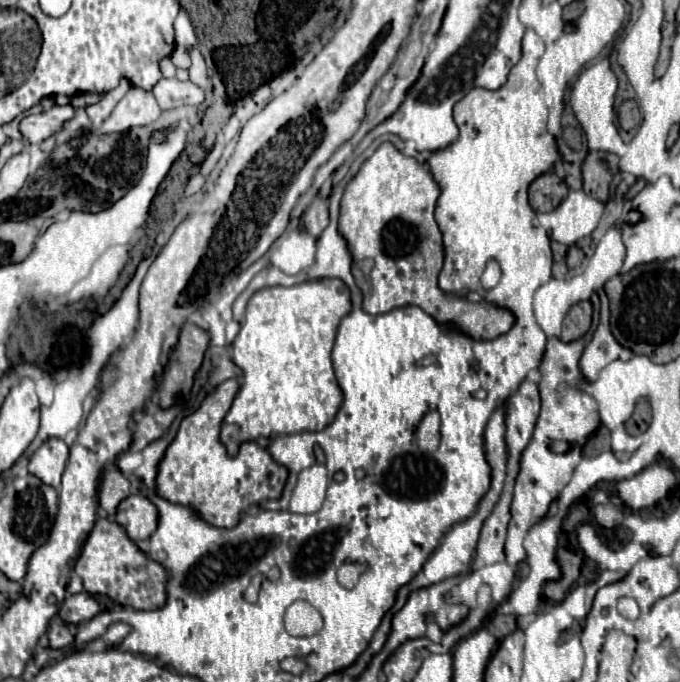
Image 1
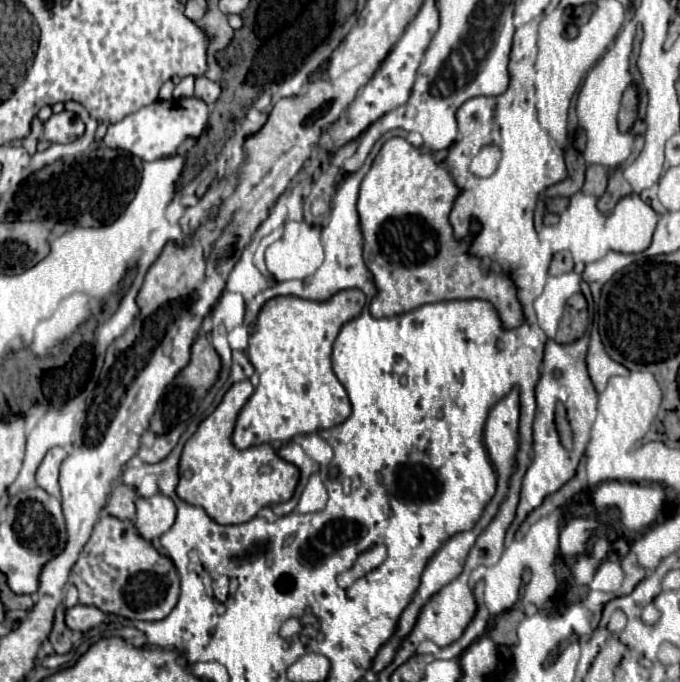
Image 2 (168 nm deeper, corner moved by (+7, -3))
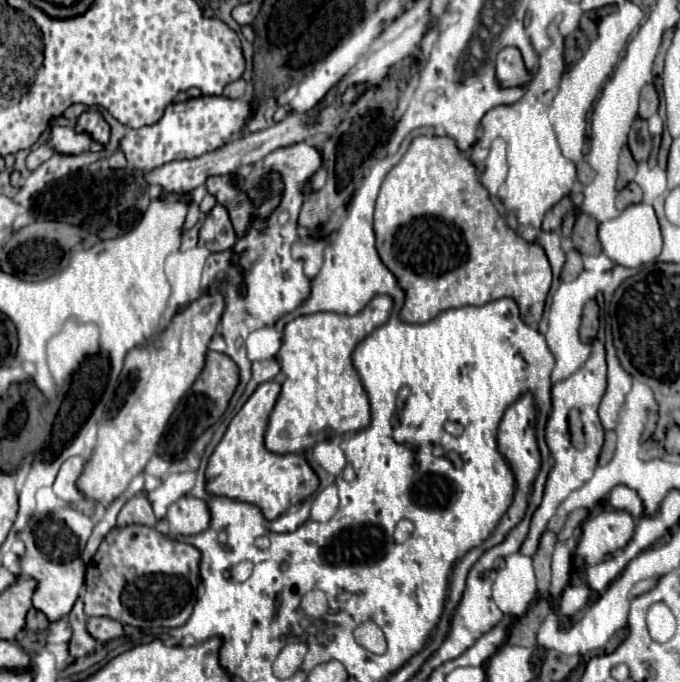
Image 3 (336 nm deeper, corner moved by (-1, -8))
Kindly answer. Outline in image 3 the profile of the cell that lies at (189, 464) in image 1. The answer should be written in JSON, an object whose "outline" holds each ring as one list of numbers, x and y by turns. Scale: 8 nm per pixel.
{"outline":[[268,381,262,383,252,397,244,403,238,415,230,421,222,441,214,449,208,469,206,469,206,487,214,495,230,497,236,501,246,501,258,505,266,519,276,519,288,507,308,499,318,489,318,475,308,465,302,453,278,455,266,449,264,433,268,427,268,417,278,401,280,383]]}

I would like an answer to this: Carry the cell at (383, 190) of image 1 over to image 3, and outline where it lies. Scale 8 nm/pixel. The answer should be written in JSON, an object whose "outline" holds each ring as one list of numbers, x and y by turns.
{"outline":[[420,135,412,141,410,149,406,151,406,155,402,157,402,161,386,175,384,183,382,183,382,189,380,189,380,195,378,195,378,201,376,201,376,213,374,213,374,231,376,231,376,249,380,253,380,259,384,261,384,265,396,275,400,287,406,291,406,303,404,303,404,309,400,313,400,317,408,323,426,323,430,319,434,319,438,313,446,311,446,309,454,309,454,307,464,307,464,305,484,305,484,303,490,303,490,301,496,301,496,299,502,299,502,297,512,297,518,307,520,307,520,315,524,319,524,323,528,325,536,325,542,317,542,311,544,311,544,301,546,301,546,295,550,291,550,285,552,285,552,269,550,269,550,263,548,263,548,257,544,253,544,249,534,243,534,241,526,241,522,239,510,225,508,221,498,213,494,201,490,199,490,193,488,189,480,183,480,177,476,173,476,167,470,159,466,159,462,155,462,151,456,147,456,141,448,135,444,137,426,137,426,135]]}

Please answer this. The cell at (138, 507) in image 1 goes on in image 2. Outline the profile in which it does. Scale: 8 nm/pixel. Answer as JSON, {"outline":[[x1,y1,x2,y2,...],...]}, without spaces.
{"outline":[[156,494,150,498,138,498,136,500,136,516,134,516,134,526,136,532,148,540,156,542,174,522,176,518,176,506,170,498]]}

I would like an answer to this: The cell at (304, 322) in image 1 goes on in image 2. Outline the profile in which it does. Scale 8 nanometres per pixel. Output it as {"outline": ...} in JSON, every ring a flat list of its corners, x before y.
{"outline":[[340,290,322,302,306,300,306,298,298,298,298,296,276,296,276,298,270,298,262,306,258,320,252,324,254,328,248,336,248,348,244,350,244,354,248,356,250,364,254,366,260,382,236,418,236,426,234,426,234,434,232,434,232,444,236,448,242,450,248,446,258,446,258,444,274,442,274,440,288,442,294,436,314,434,318,430,332,428,332,426,340,424,344,418,348,418,350,400,346,396,344,386,338,382,336,374,332,372,330,354,332,354,332,344,334,344,342,324,356,318,360,314,364,302,366,302,366,298,360,290]]}

